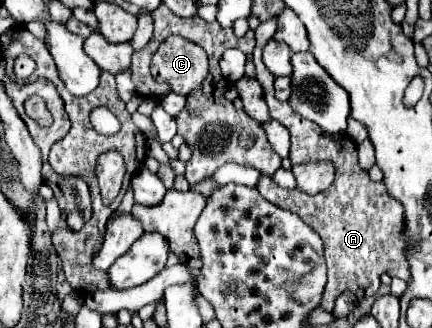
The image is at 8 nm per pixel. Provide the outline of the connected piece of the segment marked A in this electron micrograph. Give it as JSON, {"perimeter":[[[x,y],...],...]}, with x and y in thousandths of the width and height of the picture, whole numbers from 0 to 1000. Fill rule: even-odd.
{"perimeter":[[[641,61],[604,67],[590,91],[595,140],[586,152],[586,189],[595,207],[595,250],[609,268],[613,311],[623,317],[627,360],[646,366],[664,396],[674,402],[674,494],[738,494],[738,488],[766,488],[775,500],[775,555],[762,579],[738,585],[729,598],[688,585],[688,579],[655,579],[618,537],[604,537],[595,579],[632,616],[637,628],[650,628],[660,640],[683,646],[711,689],[720,689],[748,732],[752,756],[752,793],[757,793],[757,872],[748,890],[743,939],[771,945],[771,921],[785,896],[799,884],[817,890],[831,915],[873,896],[877,884],[877,841],[896,829],[900,841],[919,841],[938,860],[951,854],[947,799],[942,799],[942,756],[947,756],[947,720],[938,713],[938,659],[933,628],[914,616],[910,598],[900,598],[887,555],[863,555],[845,518],[826,500],[826,451],[822,433],[803,409],[757,409],[729,372],[711,360],[692,360],[664,311],[646,311],[637,299],[637,274],[627,262],[632,232],[618,213],[618,201],[604,183],[604,152],[618,134],[618,122],[632,116],[641,91]]]}

